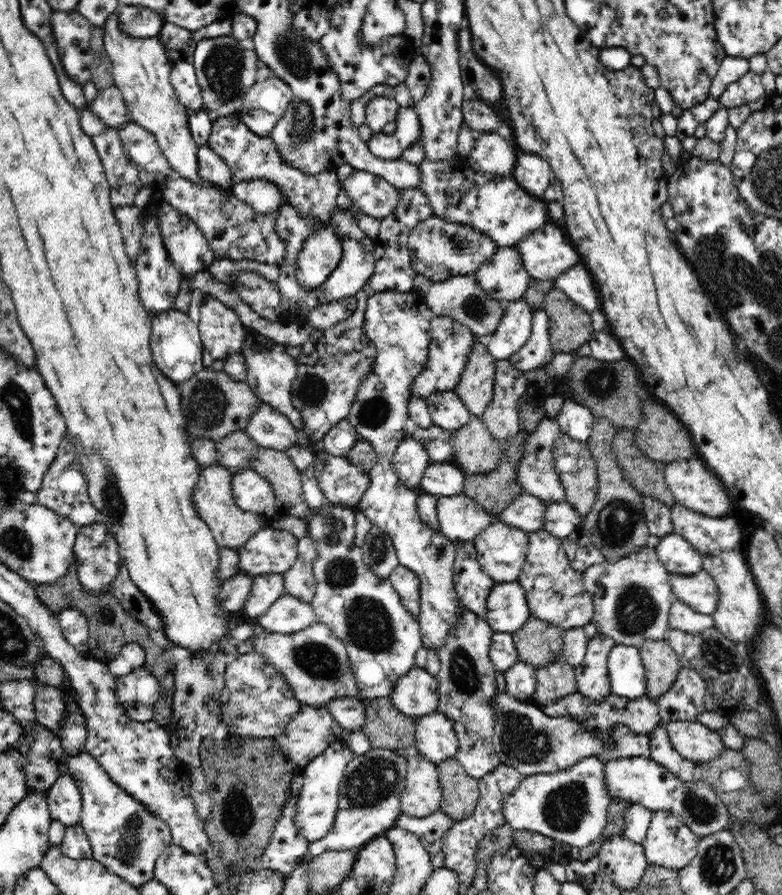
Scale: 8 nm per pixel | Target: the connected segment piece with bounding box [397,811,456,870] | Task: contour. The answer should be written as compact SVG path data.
M441 811L430 814L428 818L411 818L410 816L401 815L398 819L397 826L405 830L412 831L415 836L424 844L429 852L432 867L440 869L444 867L444 836L454 827L456 821L450 819Z

